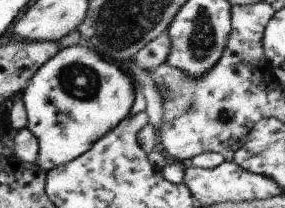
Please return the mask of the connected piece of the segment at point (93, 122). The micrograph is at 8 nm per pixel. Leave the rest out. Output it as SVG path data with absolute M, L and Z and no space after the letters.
M82 41L57 50L51 59L31 75L21 93L27 117L26 128L37 140L35 163L46 172L79 157L99 137L127 118L134 97L133 81L128 73L115 63L107 63L107 59L99 59L99 55L95 55L95 51L91 51L91 47L87 47L87 43Z

